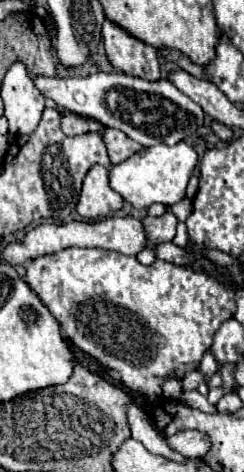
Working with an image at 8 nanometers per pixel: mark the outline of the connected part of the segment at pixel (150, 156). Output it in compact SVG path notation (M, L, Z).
M180 141L176 145L158 143L154 147L146 147L140 153L132 155L124 163L110 169L110 187L120 193L134 209L148 209L152 203L162 203L172 207L174 203L186 197L188 181L198 163L198 153L192 145Z

